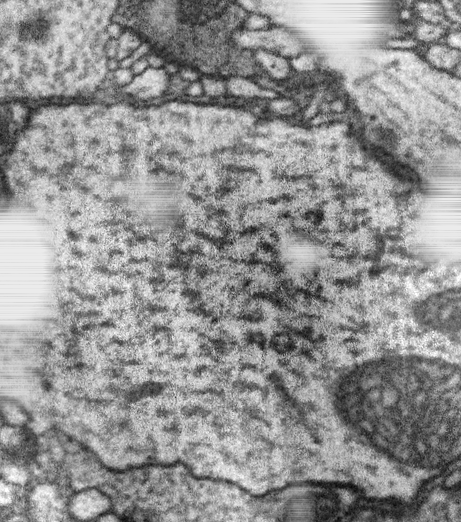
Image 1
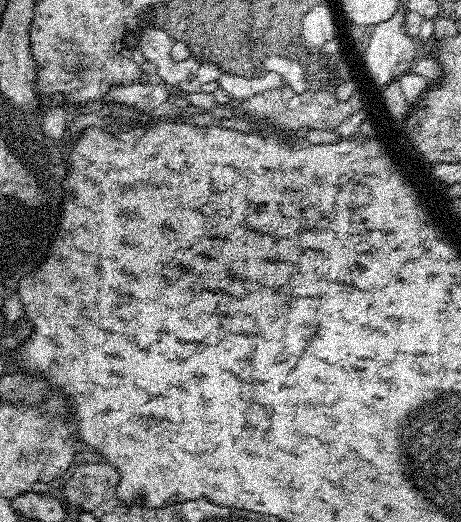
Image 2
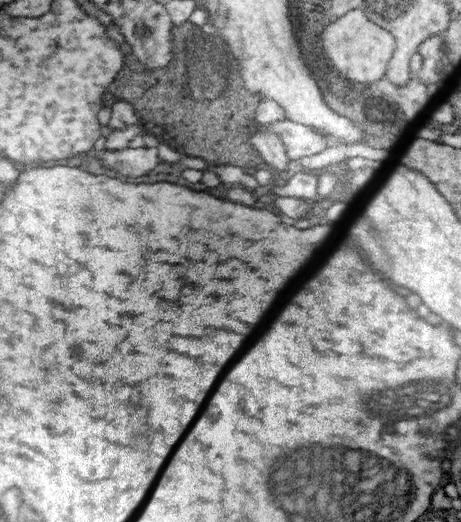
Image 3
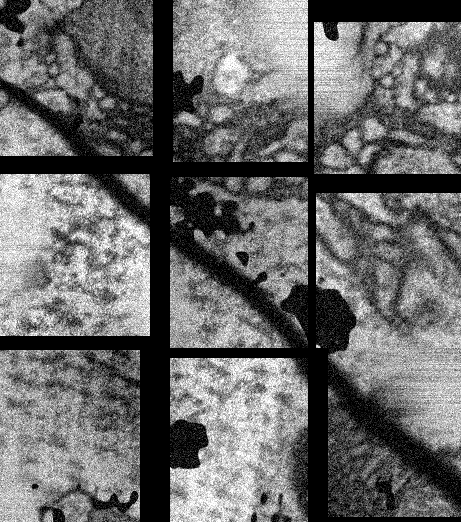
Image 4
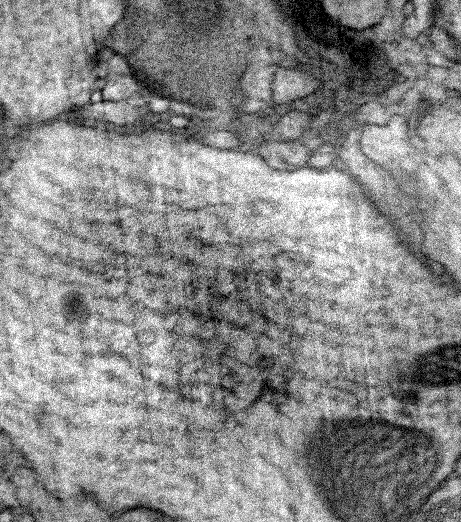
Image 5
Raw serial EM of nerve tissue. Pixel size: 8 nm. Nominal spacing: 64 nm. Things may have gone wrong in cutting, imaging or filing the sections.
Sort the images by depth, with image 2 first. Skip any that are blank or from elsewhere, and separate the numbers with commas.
2, 4, 5, 3, 1

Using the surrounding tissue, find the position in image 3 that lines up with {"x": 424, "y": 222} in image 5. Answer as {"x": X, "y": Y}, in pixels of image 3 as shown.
{"x": 399, "y": 250}

